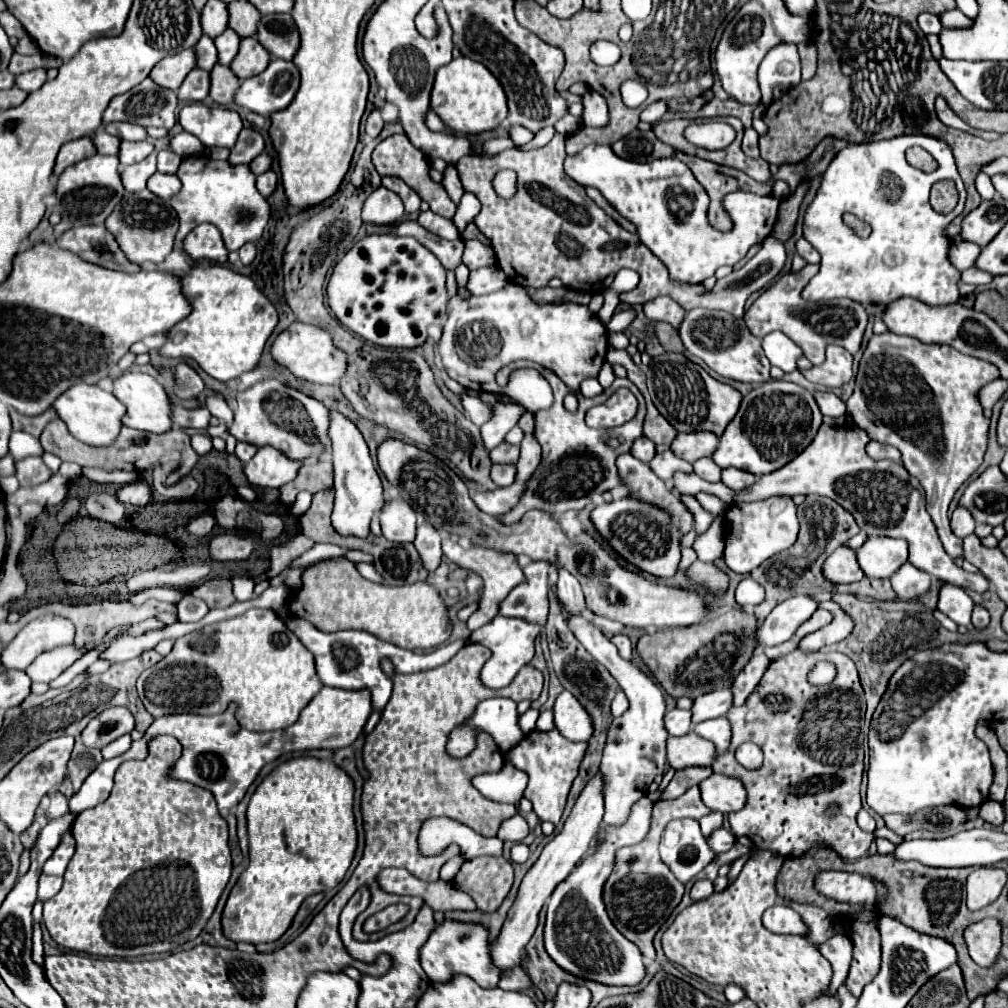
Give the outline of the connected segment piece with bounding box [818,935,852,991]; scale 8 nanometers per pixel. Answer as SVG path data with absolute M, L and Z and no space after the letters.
M838 935L838 937L832 937L822 943L818 947L818 951L832 963L832 969L834 969L834 979L832 979L830 991L838 989L840 985L844 985L850 963L852 963L852 941L844 935Z

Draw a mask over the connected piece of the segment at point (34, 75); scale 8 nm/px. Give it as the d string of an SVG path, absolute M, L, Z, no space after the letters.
M34 69L16 77L16 85L28 93L40 89L46 83L46 69Z

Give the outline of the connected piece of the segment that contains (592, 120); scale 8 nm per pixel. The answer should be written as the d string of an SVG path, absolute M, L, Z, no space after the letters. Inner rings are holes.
M596 91L584 93L584 125L588 127L604 127L608 123L608 105L602 95Z

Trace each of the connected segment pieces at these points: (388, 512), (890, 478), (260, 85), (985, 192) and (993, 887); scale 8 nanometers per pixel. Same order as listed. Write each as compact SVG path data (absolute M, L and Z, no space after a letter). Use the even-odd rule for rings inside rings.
M390 499L380 511L382 535L388 541L410 543L416 535L416 511L402 499Z
M850 415L842 417L824 417L822 427L818 429L818 435L798 455L792 459L786 467L758 477L758 481L742 491L732 491L722 483L706 483L704 479L698 479L698 475L686 475L676 473L674 475L674 489L678 493L696 495L698 491L712 493L720 497L724 503L742 503L742 501L760 501L768 499L772 495L822 495L834 499L838 505L848 509L856 523L862 527L862 531L872 535L884 535L884 537L904 537L910 545L910 563L934 579L942 579L948 583L954 583L964 589L972 589L978 593L984 593L990 589L990 583L982 573L968 573L962 567L954 563L954 559L944 551L936 527L926 511L926 501L922 491L914 485L914 479L910 475L904 475L904 467L894 461L876 461L866 453L866 445L870 443L870 437L866 431L862 431Z
M272 59L266 71L242 81L234 101L258 115L270 117L286 109L300 87L298 67L284 59Z
M980 173L976 177L976 189L978 189L978 193L980 193L980 197L984 201L992 199L996 195L996 189L994 189L994 185L992 185L992 181L990 181L990 177L986 173Z
M995 867L977 868L970 877L968 877L968 909L976 911L998 899L1004 883L1007 881L1007 873L1003 869Z

